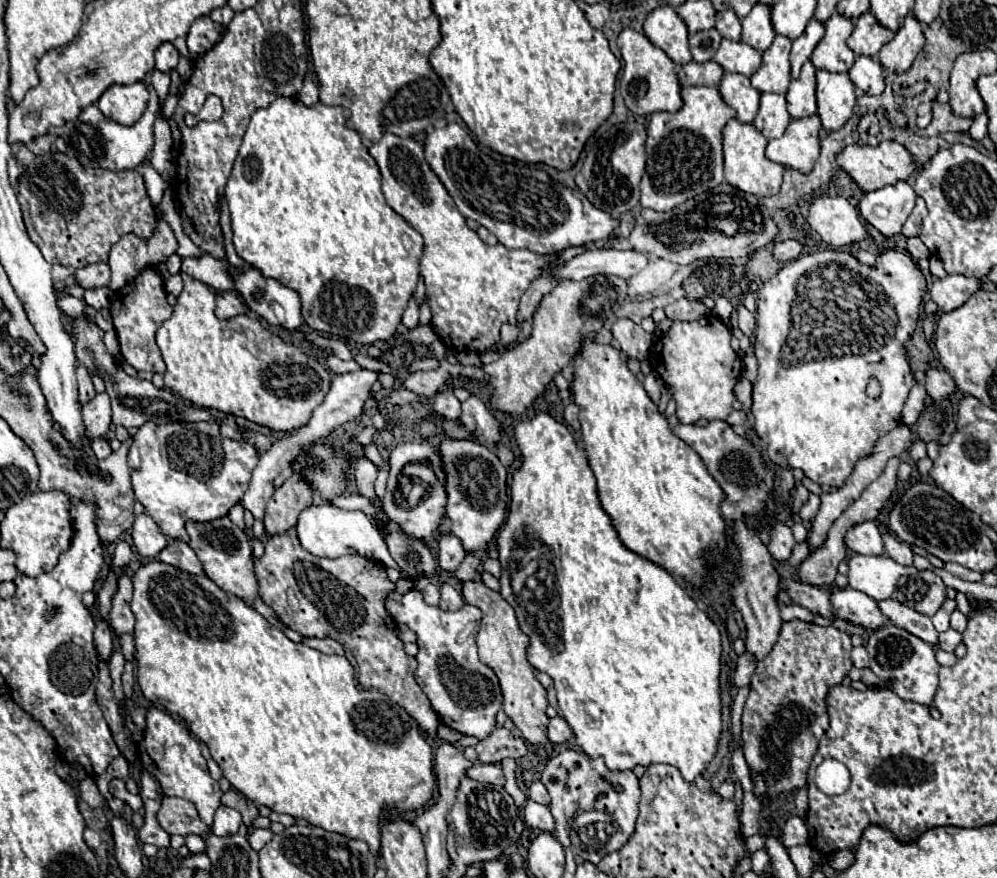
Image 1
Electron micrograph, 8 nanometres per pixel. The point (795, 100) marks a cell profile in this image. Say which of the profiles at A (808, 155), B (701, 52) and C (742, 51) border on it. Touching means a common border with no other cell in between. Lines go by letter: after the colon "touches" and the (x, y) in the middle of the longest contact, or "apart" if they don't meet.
A: touches (804, 116)
B: apart
C: apart

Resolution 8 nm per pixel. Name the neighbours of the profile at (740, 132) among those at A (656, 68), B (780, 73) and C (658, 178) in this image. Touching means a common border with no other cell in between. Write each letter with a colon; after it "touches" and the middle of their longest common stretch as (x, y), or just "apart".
A: apart
B: apart
C: touches (722, 147)

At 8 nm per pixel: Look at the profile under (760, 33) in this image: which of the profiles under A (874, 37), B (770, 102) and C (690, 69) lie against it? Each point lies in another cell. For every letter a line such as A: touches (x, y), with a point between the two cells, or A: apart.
A: apart
B: apart
C: apart

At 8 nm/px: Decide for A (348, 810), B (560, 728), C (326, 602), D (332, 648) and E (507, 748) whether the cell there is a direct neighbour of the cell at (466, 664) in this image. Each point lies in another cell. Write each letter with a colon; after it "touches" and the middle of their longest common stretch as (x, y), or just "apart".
A: apart
B: apart
C: touches (423, 691)
D: apart
E: touches (488, 734)

